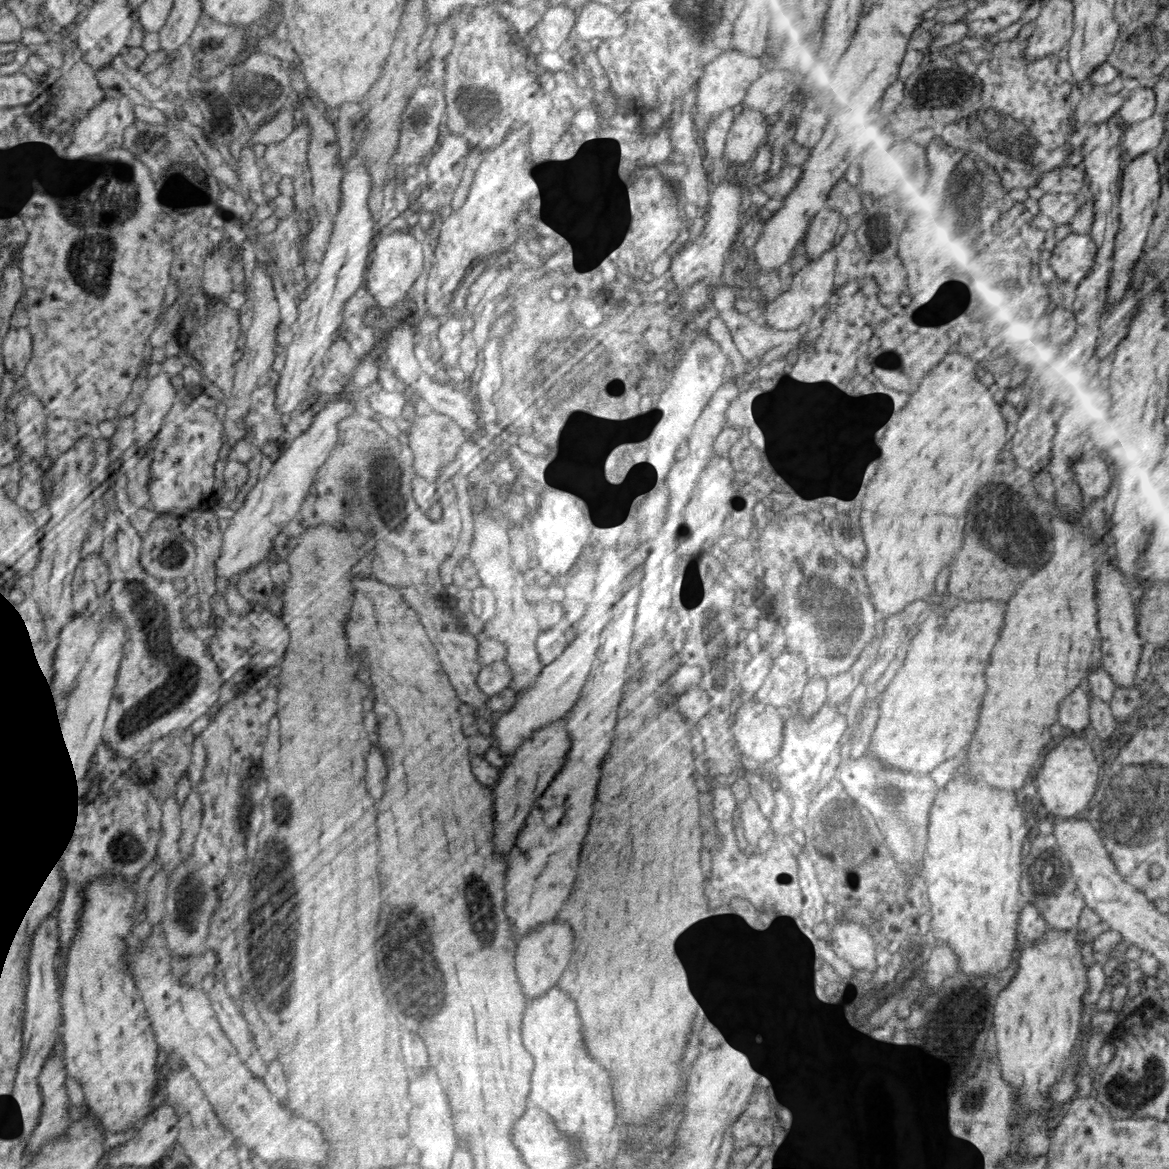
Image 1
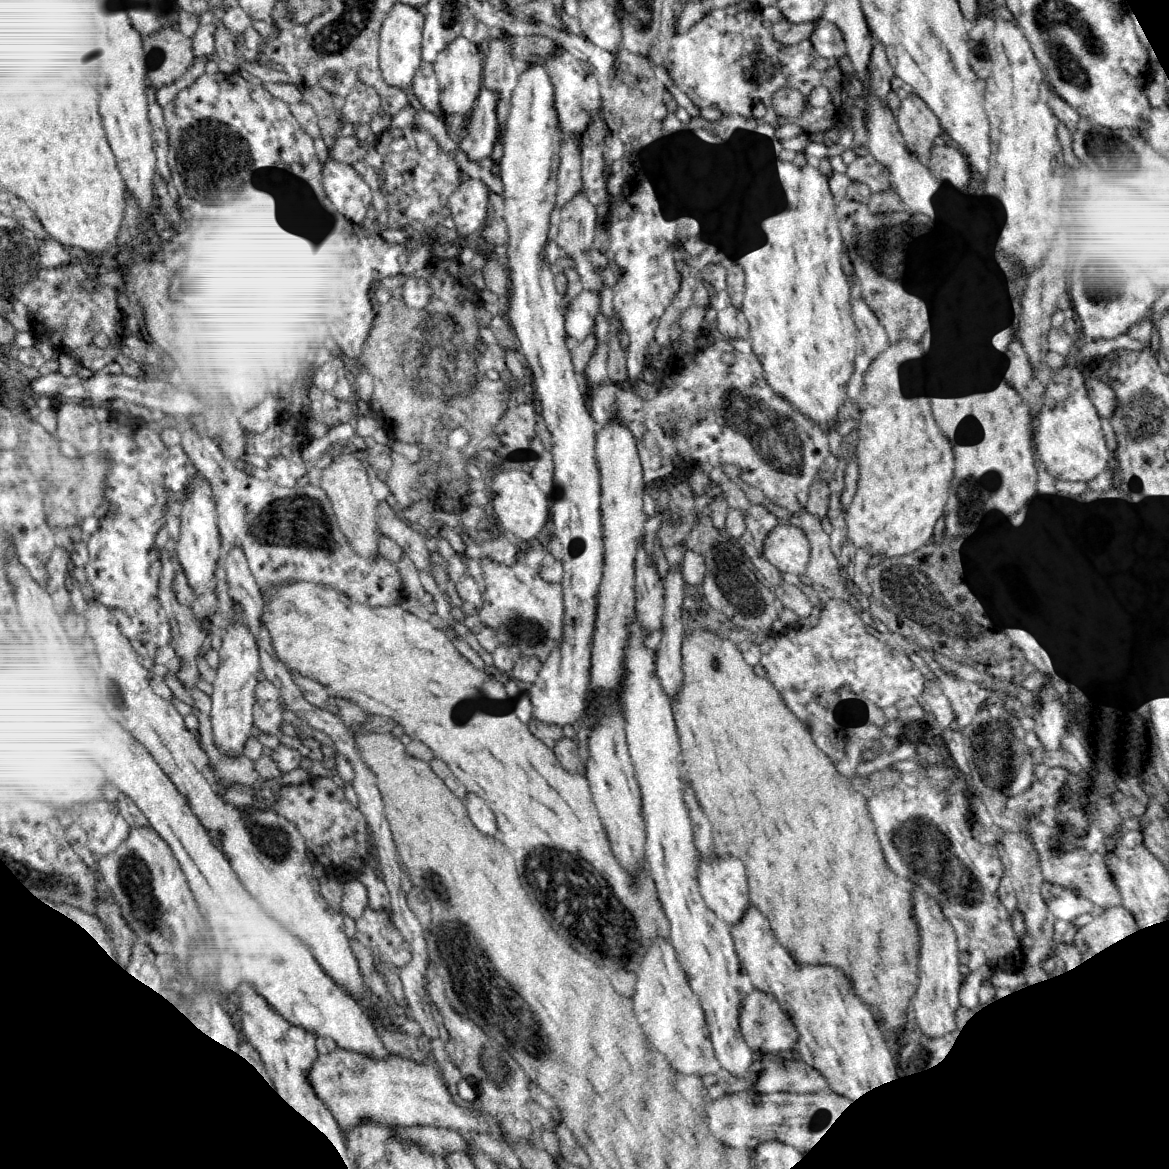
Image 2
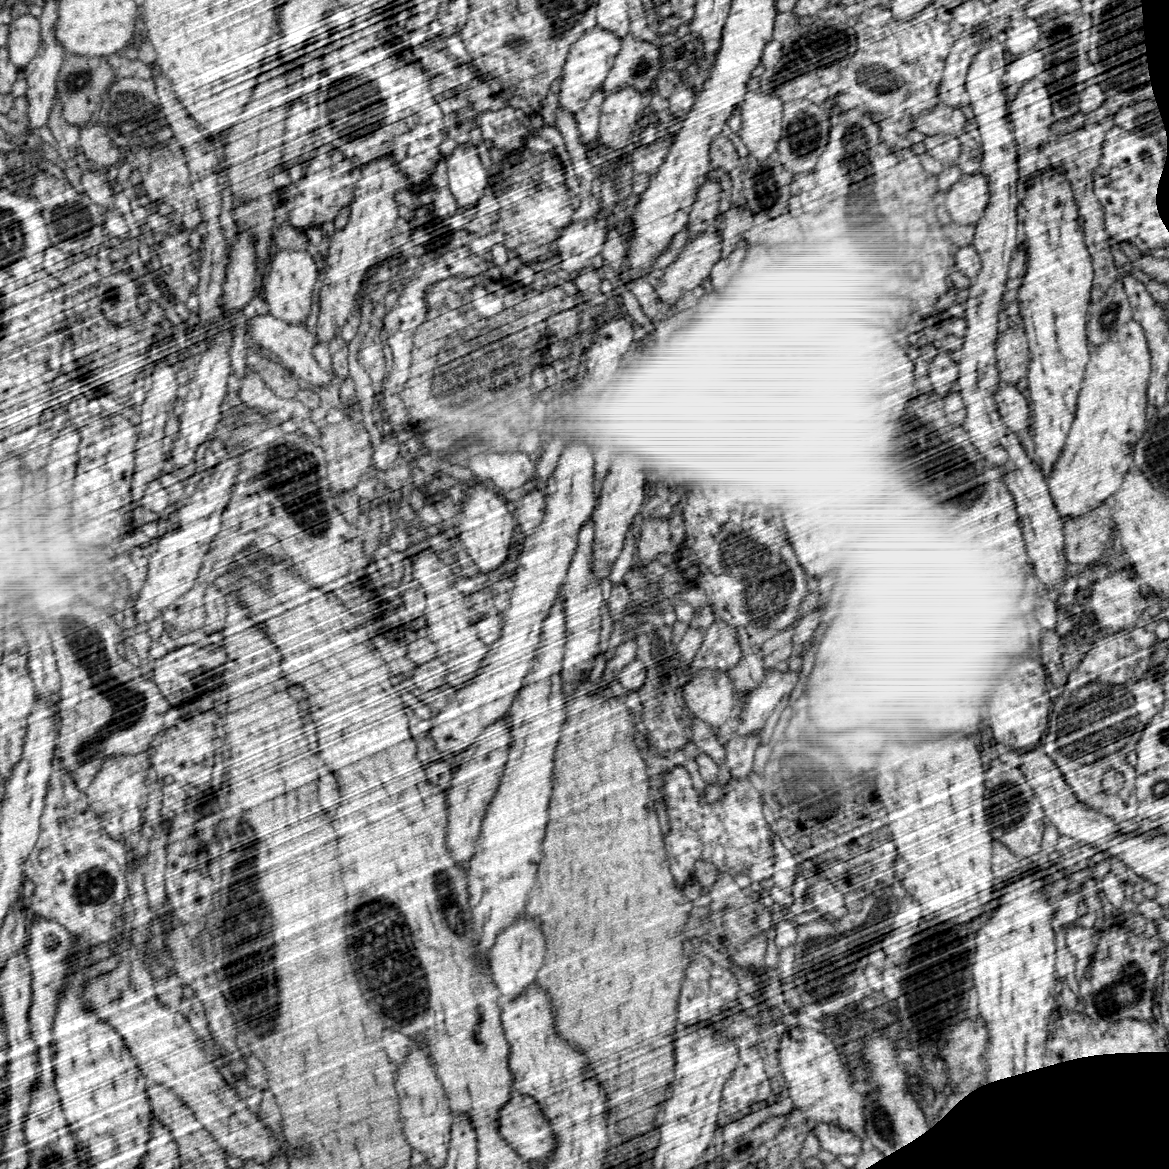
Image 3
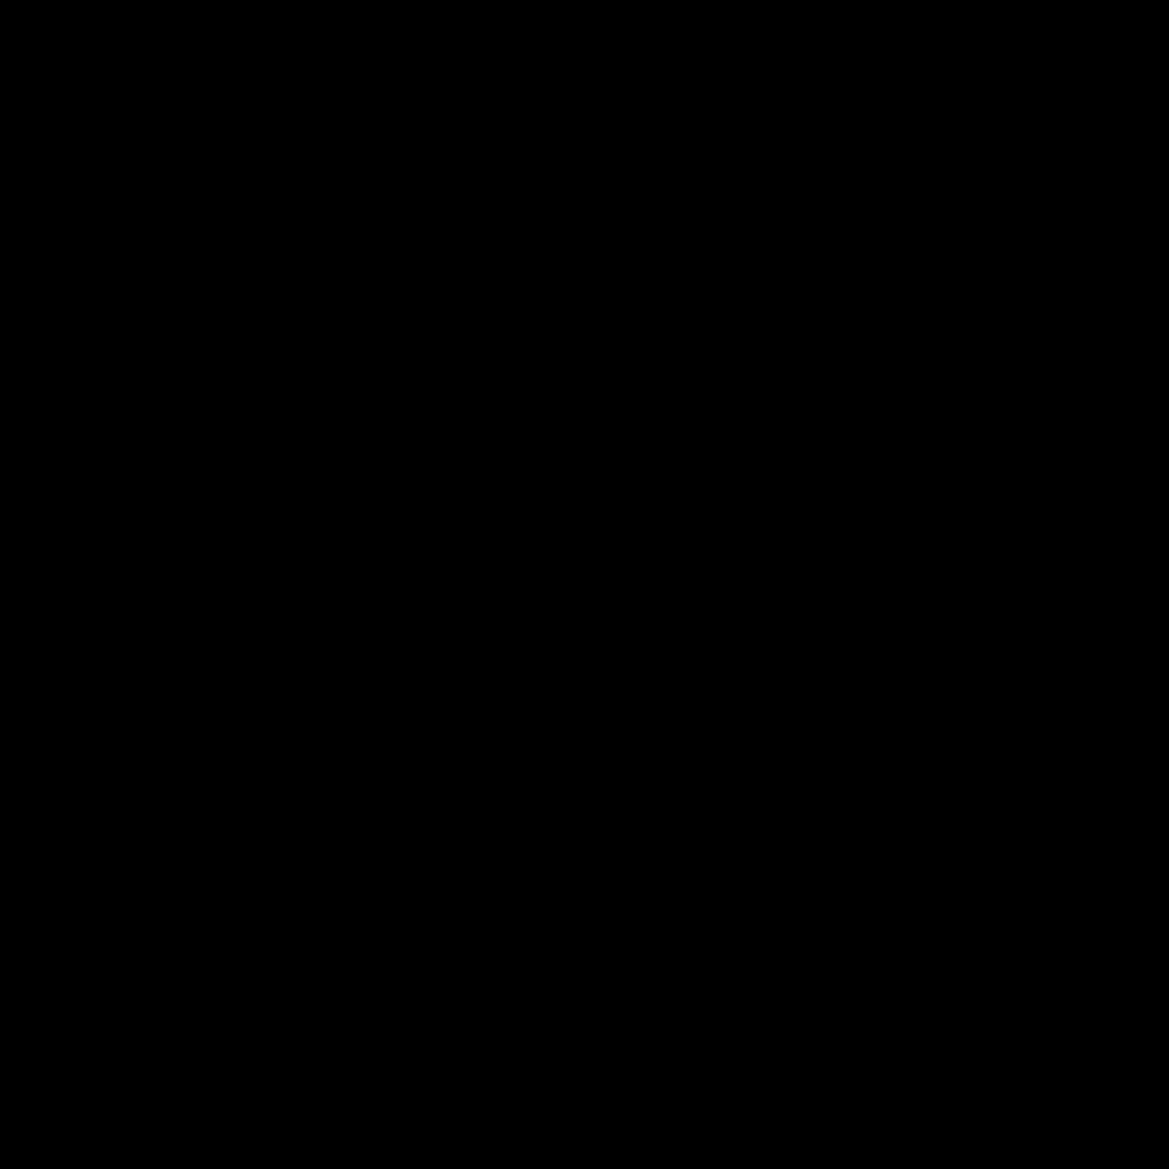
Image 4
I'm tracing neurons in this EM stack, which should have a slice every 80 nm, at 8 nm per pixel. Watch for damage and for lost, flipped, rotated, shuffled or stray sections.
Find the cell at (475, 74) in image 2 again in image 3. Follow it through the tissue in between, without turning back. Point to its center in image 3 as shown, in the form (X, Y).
(621, 111)

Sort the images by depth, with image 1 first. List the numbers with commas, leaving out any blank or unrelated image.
1, 3, 2

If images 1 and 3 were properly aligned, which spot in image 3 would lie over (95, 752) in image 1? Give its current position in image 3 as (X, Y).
(48, 792)

